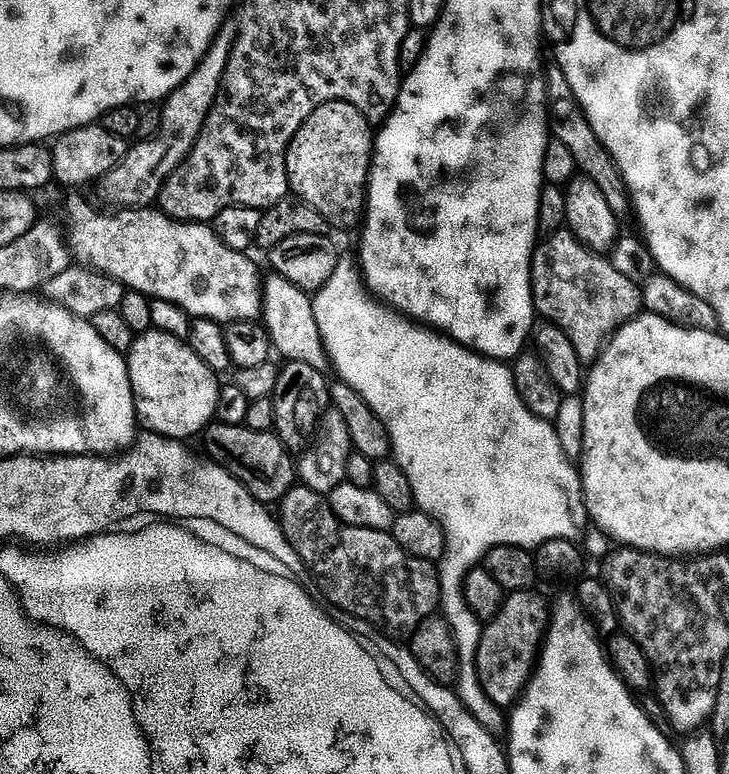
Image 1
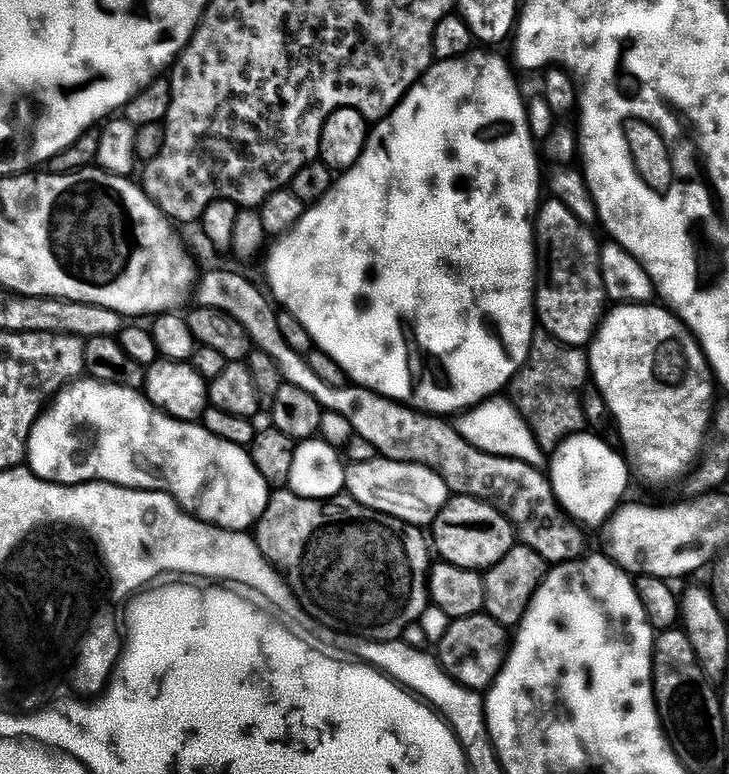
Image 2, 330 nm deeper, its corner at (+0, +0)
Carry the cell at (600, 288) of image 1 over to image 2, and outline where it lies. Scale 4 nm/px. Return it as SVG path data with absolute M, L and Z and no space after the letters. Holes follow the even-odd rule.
M548 198L541 203L534 221L536 229L536 318L541 329L544 328L557 340L560 344L569 344L572 348L580 348L591 345L592 337L596 335L600 321L606 315L606 297L604 294L604 283L602 282L602 274L600 273L600 250L601 245L596 244L596 240L592 237L593 233L589 229L582 226L582 222L578 222L578 218L574 218L574 214L570 214L570 210L560 200L555 198Z

